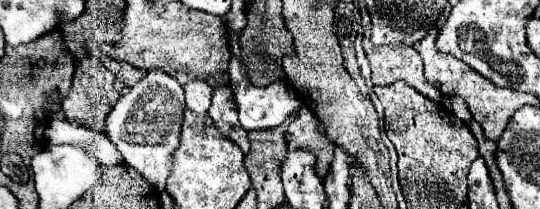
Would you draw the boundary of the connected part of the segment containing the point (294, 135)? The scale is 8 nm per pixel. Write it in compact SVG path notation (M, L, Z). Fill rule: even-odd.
M309 108L299 110L299 116L289 124L285 132L285 140L289 150L307 150L315 160L315 174L325 178L329 172L329 164L333 160L333 144L325 136L317 132L317 118Z

